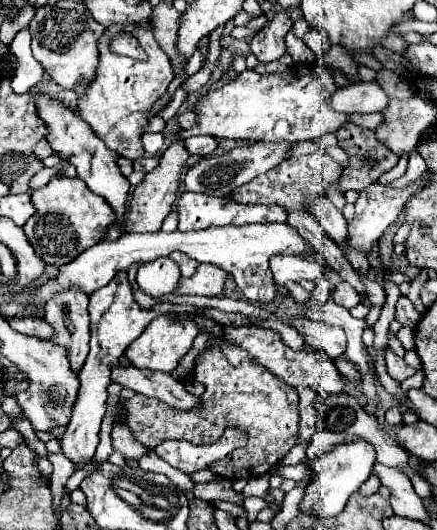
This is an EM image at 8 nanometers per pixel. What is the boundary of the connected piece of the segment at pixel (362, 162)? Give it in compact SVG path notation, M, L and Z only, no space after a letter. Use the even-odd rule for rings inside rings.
M345 123L337 133L339 147L343 147L349 155L349 167L343 171L341 181L339 181L339 191L349 191L349 189L367 189L371 183L375 183L385 171L397 165L399 155L395 155L385 143L379 143L375 131L359 127L355 123Z

